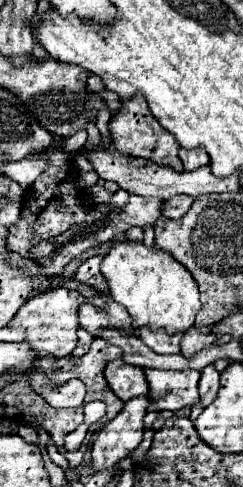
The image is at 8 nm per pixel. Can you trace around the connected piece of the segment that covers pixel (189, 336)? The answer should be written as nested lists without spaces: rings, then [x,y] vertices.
[[[190,328],[184,334],[184,344],[182,344],[182,356],[192,358],[194,354],[198,354],[202,348],[210,346],[216,338],[208,332],[208,328]]]

